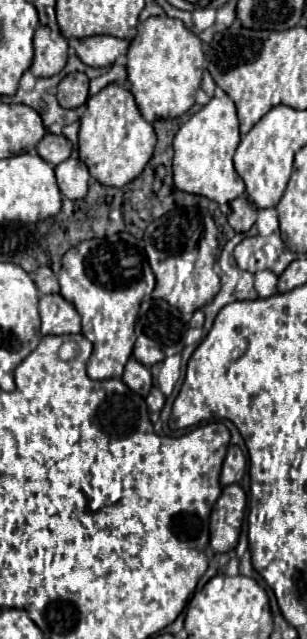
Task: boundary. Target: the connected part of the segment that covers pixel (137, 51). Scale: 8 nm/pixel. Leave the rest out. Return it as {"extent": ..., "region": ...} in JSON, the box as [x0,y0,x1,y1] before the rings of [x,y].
{"extent":[127,17,205,123],"region":[[[149,17],[139,23],[137,35],[127,53],[127,73],[141,115],[153,123],[155,119],[175,119],[187,113],[195,103],[197,89],[201,87],[203,63],[205,55],[201,39],[187,29],[181,19]]]}

